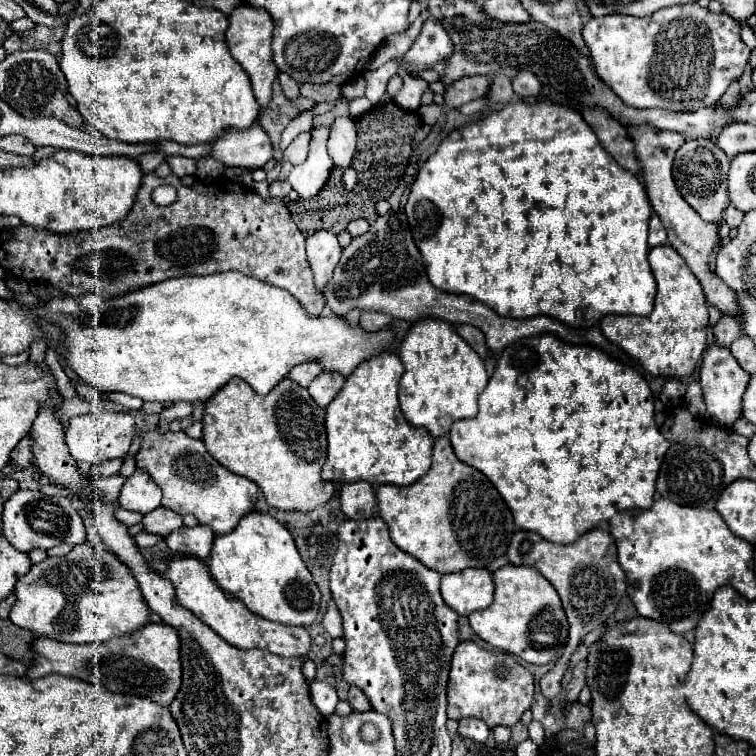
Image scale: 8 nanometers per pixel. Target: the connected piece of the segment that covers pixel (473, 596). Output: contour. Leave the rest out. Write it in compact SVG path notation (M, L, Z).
M468 568L454 574L444 574L440 594L444 602L460 616L468 616L476 610L484 610L492 602L494 584L488 570Z

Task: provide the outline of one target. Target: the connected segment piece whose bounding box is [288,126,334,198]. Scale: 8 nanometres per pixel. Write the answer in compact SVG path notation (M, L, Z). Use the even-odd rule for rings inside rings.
M326 126L312 128L310 154L308 154L306 162L300 166L294 166L290 170L288 182L300 198L316 196L330 176L330 170L334 164L332 164L332 158L328 156L326 140L328 140L328 128Z

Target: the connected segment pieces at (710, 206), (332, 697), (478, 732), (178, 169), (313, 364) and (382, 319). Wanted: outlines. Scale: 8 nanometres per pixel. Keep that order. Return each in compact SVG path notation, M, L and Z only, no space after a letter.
M690 140L686 142L674 158L674 182L684 196L684 200L702 216L704 222L718 224L728 200L728 158L712 140Z
M314 680L310 684L310 694L312 694L312 702L322 712L324 718L328 718L328 716L334 714L334 708L338 704L338 696L336 696L336 690L332 686Z
M464 718L458 722L458 734L462 738L470 738L474 742L486 742L490 736L490 728L478 718Z
M166 156L166 162L172 166L172 172L176 176L194 176L198 168L198 160L184 156Z
M310 360L310 362L298 364L296 368L292 368L292 372L290 372L288 376L290 376L292 380L296 380L300 386L308 386L320 372L322 372L320 360Z
M362 312L362 316L360 316L360 326L364 330L380 330L382 326L386 326L390 322L392 322L392 318L384 316L384 314L380 316L378 312Z

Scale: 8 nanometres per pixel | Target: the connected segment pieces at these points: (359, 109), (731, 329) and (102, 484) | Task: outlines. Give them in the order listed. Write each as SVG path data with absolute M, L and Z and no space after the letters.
M362 96L362 98L354 98L350 100L350 116L360 116L364 112L368 112L372 108L372 104L368 104L368 100Z
M722 316L720 322L714 326L714 336L716 336L716 342L720 346L730 346L730 342L738 336L738 326L734 324L736 320L728 318L728 316Z
M114 474L114 476L108 476L108 478L102 478L94 484L94 492L98 494L100 500L108 500L108 502L114 502L118 500L118 492L122 488L122 484L126 482L126 476L122 474Z

